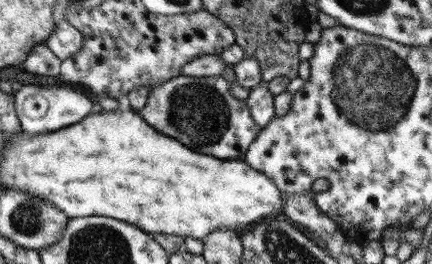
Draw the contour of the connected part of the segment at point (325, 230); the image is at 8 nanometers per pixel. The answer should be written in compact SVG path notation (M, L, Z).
M316 179L310 187L311 191L299 193L296 196L285 196L284 206L282 206L282 216L288 217L290 222L294 221L294 223L305 227L324 242L336 233L337 226L316 208L316 205L310 200L310 194L324 191L327 188L328 181L326 179Z

